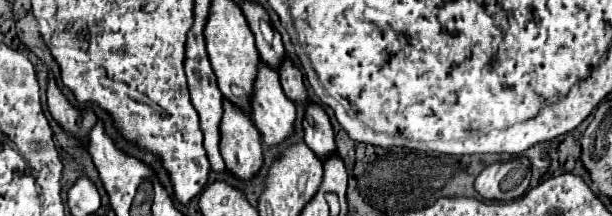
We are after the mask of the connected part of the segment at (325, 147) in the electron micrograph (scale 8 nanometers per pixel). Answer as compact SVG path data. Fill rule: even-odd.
M317 103L305 105L303 131L305 131L305 143L317 153L319 159L325 159L329 153L335 151L333 127L321 105Z

